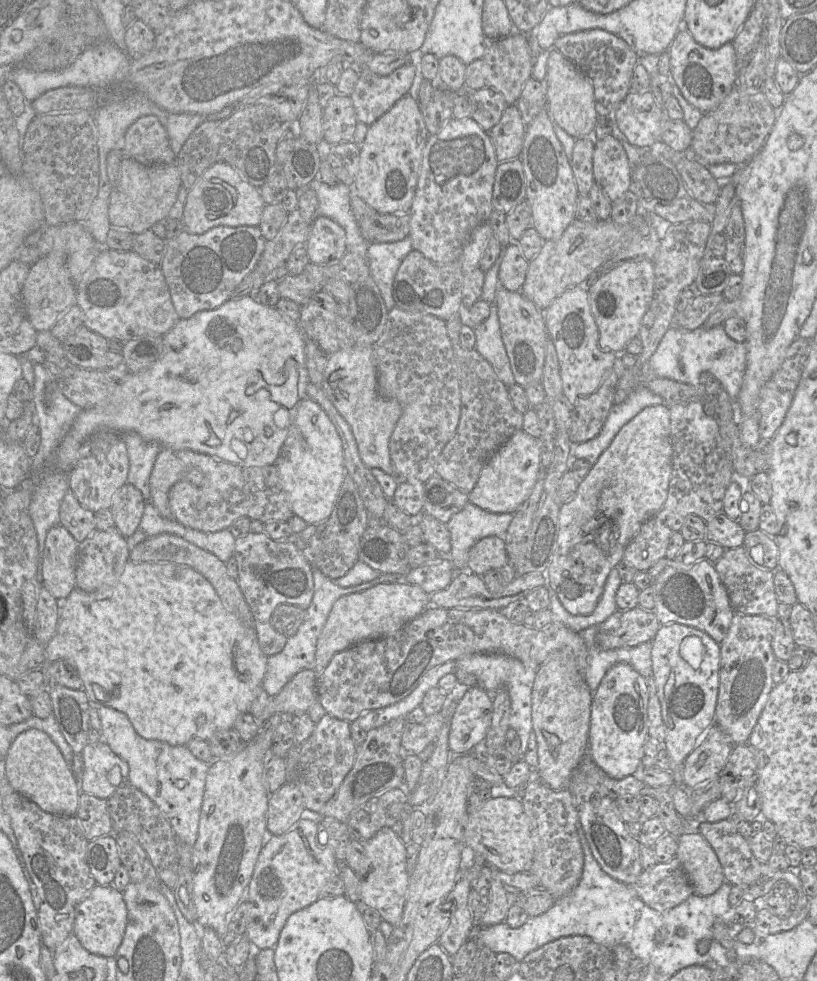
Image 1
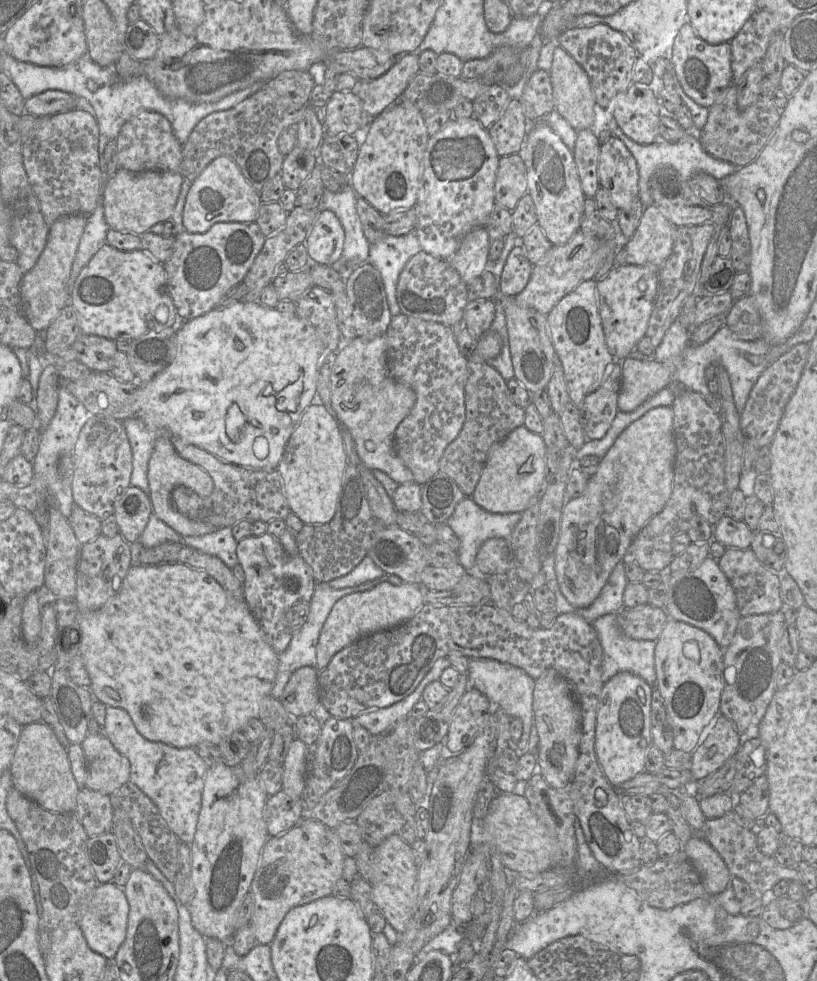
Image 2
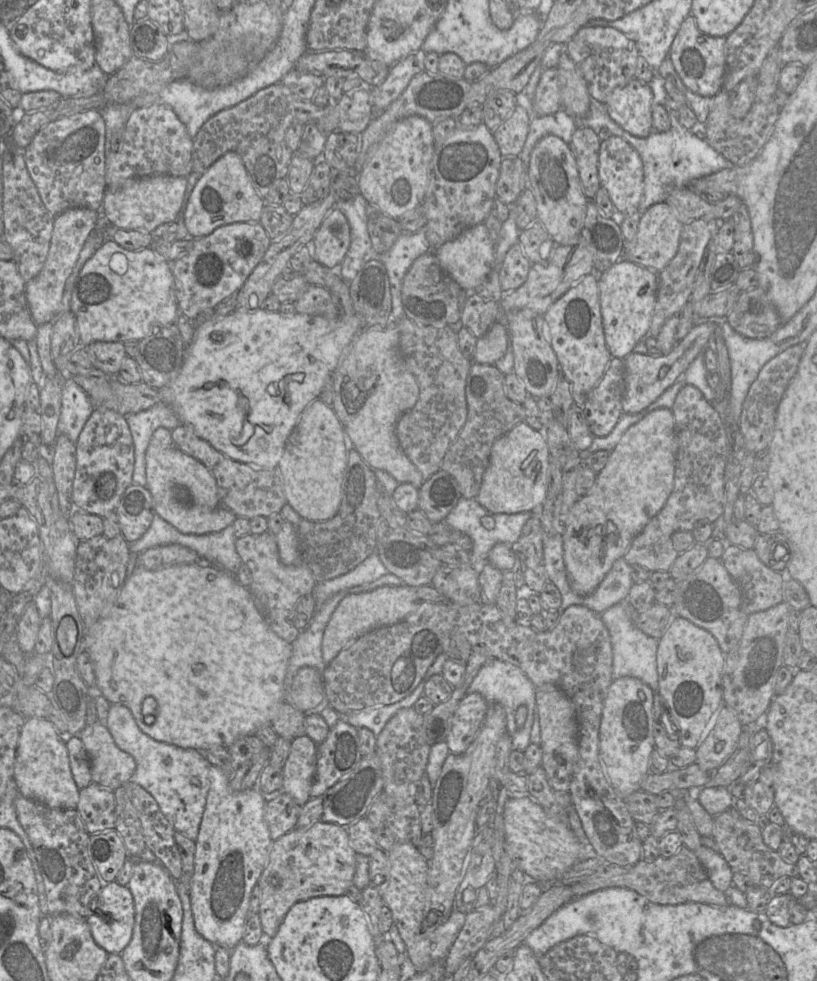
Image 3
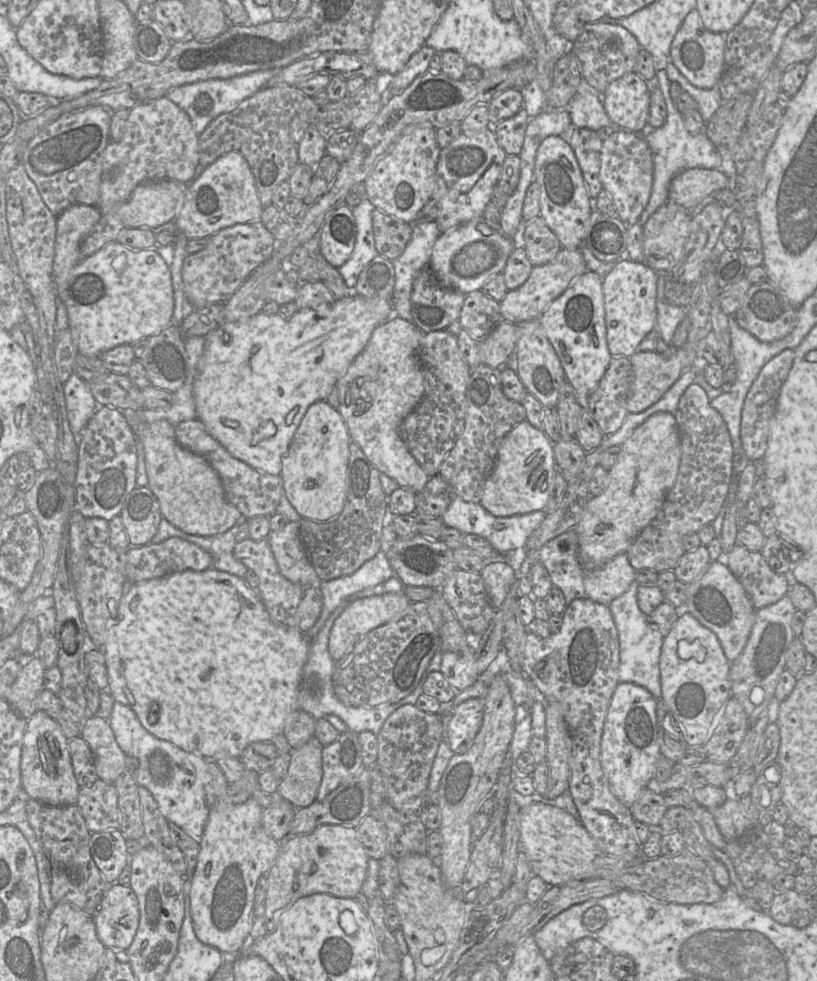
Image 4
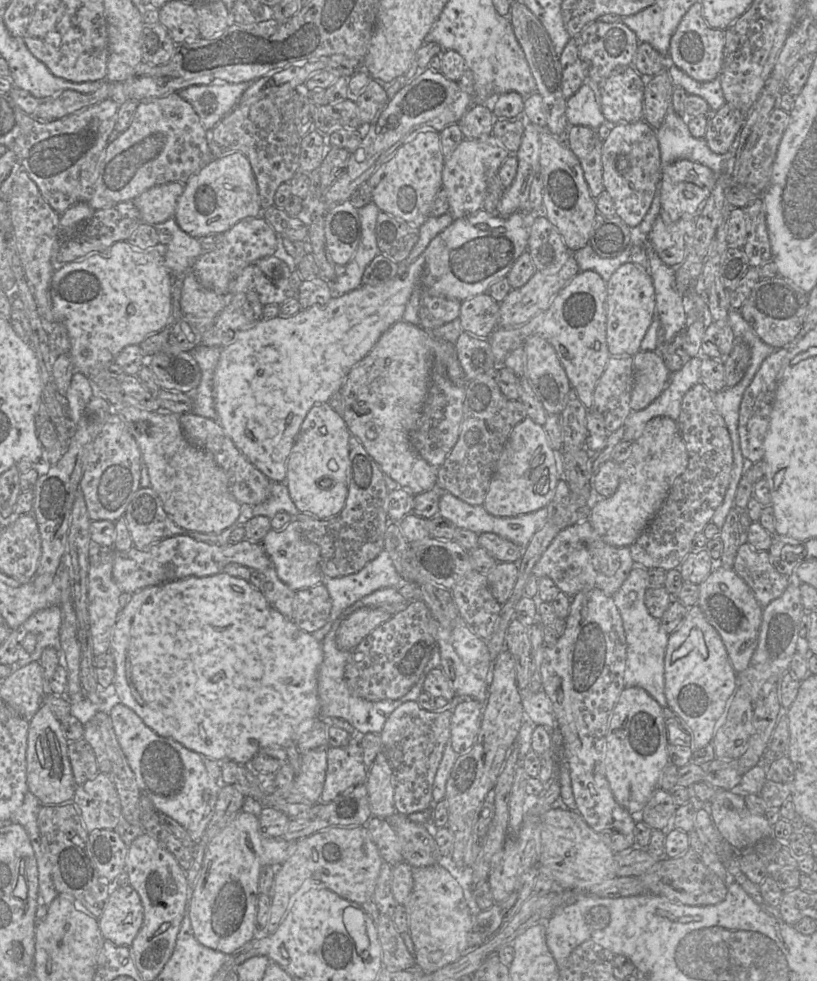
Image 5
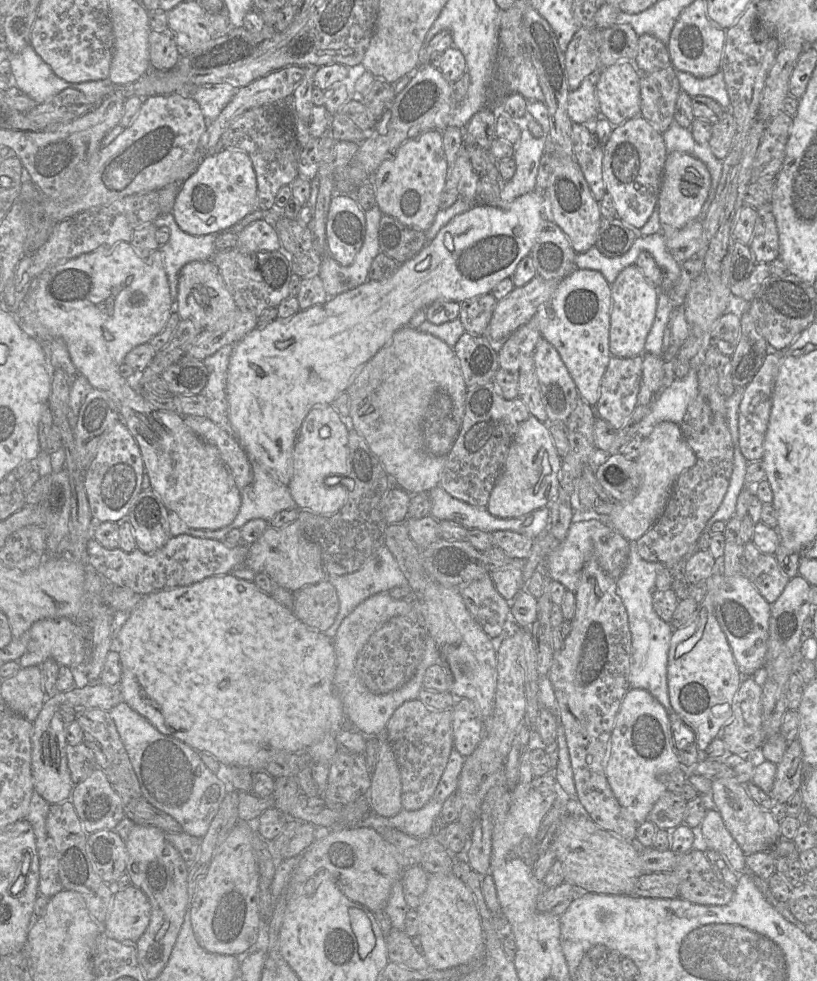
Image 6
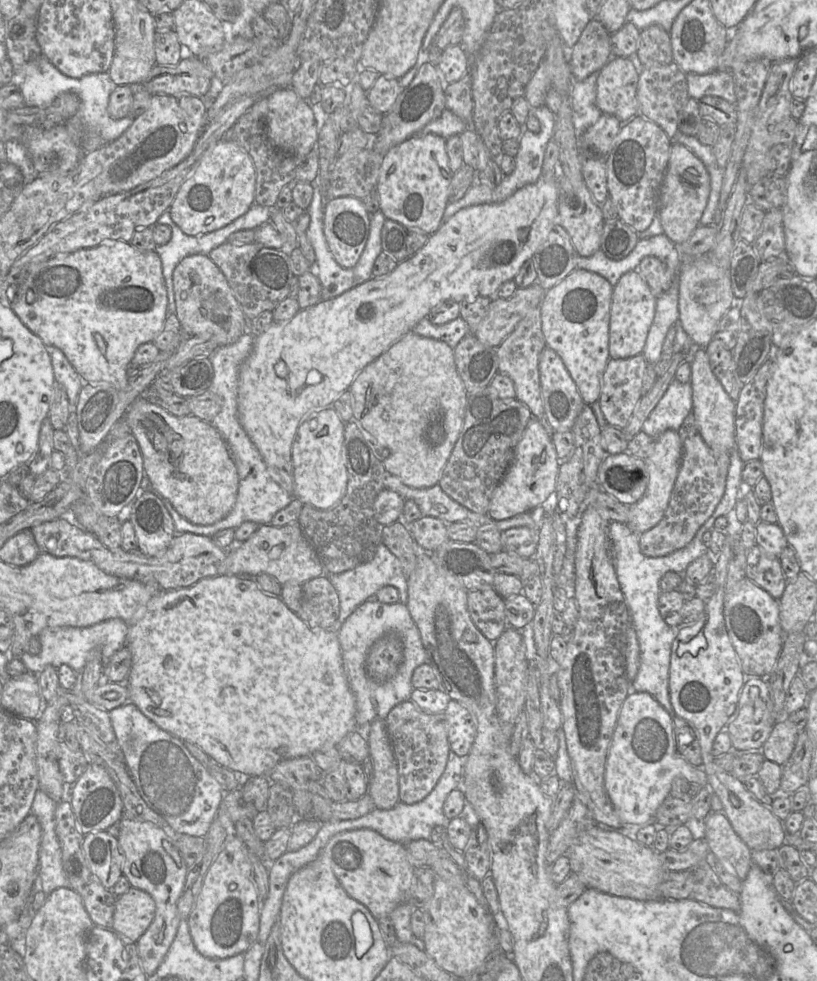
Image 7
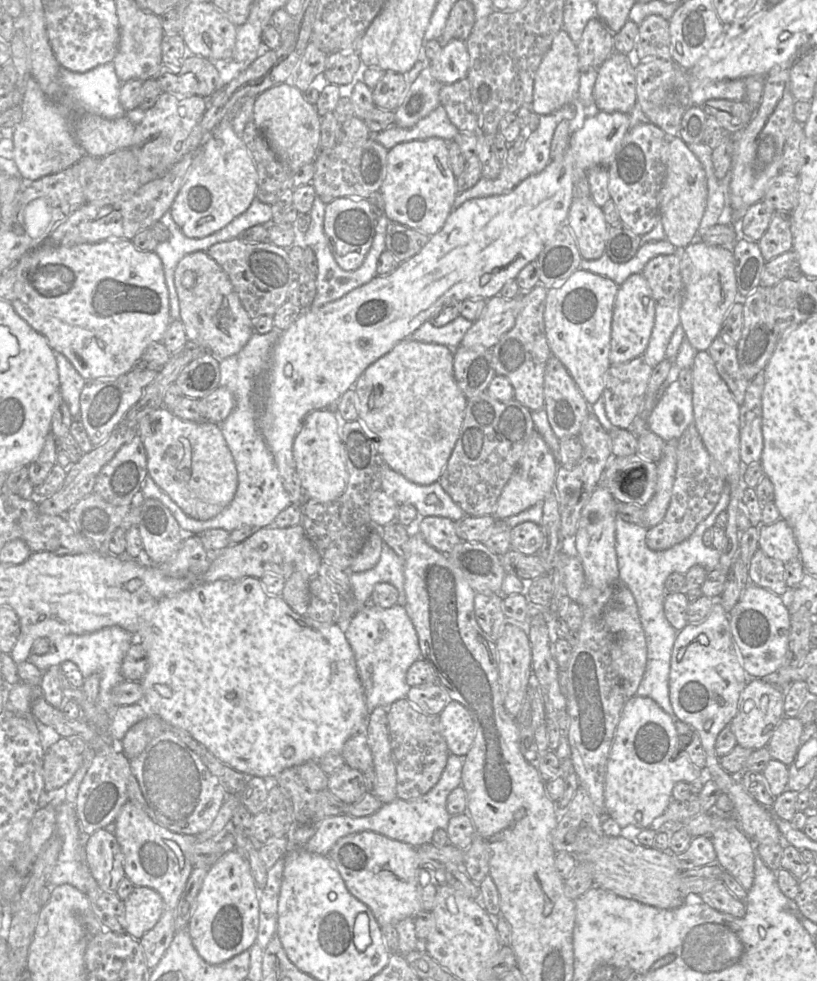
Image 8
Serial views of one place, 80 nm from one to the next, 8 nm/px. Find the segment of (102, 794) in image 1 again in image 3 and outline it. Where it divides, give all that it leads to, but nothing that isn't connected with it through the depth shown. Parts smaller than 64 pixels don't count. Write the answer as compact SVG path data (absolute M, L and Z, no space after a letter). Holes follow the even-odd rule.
M96 722L78 734L91 761L92 782L111 791L131 781L135 759L115 744L108 728Z

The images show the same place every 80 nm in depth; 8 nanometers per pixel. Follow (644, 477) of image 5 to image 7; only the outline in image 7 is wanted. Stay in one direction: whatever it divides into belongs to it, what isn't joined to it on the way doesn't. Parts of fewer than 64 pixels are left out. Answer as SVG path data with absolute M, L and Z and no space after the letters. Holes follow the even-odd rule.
M668 429L655 438L652 453L644 459L649 473L649 482L642 498L629 505L628 527L642 534L653 528L663 518L678 475L682 455L682 442L678 431Z

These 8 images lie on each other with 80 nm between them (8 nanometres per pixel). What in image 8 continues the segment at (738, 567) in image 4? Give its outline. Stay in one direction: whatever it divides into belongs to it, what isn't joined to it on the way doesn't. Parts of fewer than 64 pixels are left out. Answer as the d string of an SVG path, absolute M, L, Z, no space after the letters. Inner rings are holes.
M760 548L751 559L748 576L751 583L779 596L788 590L784 579L784 563L767 556Z

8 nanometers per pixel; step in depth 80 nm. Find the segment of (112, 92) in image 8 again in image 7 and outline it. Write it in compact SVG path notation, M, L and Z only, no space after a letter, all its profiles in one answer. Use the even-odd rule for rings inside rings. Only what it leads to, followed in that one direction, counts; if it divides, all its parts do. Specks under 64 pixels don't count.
M45 58L45 63L40 64L47 67L48 74L52 78L57 78L60 83L67 86L58 92L61 94L72 92L79 97L80 106L76 113L76 123L89 125L90 132L96 132L100 135L102 146L117 139L133 123L134 119L129 115L120 119L114 119L108 114L109 97L116 87L108 72L92 73L80 78L72 78L61 73L47 58Z

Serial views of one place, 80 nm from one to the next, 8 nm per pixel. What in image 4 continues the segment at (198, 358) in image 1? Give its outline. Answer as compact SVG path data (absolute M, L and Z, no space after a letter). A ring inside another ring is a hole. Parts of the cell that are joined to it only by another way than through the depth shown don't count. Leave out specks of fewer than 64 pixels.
M351 293L345 297L335 299L328 305L320 305L317 308L299 309L291 317L283 317L279 313L273 315L266 314L260 311L248 319L222 324L205 335L204 351L197 366L197 374L193 382L197 419L204 424L207 432L233 457L247 463L256 470L272 475L279 475L282 469L282 458L286 454L295 431L297 430L308 407L314 402L326 400L338 379L346 372L355 357L364 349L373 330L379 324L389 319L392 315L392 300L377 296L366 297L356 293ZM225 333L229 334L229 342L226 343L223 342L223 335Z

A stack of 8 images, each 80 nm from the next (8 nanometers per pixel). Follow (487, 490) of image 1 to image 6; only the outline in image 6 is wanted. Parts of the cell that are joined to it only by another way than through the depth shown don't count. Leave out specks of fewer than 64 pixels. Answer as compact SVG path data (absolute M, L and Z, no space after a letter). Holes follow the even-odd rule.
M530 416L518 428L503 469L494 484L487 510L498 518L513 518L549 506L559 492L562 458L553 443L548 424Z

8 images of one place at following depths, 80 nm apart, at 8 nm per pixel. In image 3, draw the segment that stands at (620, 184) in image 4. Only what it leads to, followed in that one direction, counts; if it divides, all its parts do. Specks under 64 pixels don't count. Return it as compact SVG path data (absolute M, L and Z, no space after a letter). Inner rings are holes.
M611 135L600 144L598 175L620 215L632 213L638 209L643 196L644 169L639 153L623 138Z

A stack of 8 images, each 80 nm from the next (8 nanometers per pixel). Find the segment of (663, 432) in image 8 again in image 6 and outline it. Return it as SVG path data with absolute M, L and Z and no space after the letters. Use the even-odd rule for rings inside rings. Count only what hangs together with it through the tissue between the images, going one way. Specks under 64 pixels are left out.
M691 367L683 378L675 378L657 395L649 413L641 421L637 434L646 438L663 421L680 424L688 406L698 395L697 367Z

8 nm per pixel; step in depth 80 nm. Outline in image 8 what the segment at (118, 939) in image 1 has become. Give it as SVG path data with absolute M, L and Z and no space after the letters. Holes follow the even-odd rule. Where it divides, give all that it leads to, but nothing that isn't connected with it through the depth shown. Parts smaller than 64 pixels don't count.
M135 886L124 900L123 928L136 940L151 930L163 912L163 900L154 889Z

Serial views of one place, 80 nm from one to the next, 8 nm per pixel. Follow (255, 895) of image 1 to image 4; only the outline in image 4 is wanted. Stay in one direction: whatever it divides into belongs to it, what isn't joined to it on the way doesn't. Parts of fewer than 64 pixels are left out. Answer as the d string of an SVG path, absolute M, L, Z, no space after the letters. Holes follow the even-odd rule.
M325 824L309 834L288 836L280 843L280 852L267 873L268 890L264 901L267 933L276 930L281 914L301 897L327 893L340 898L354 898L361 892L369 856L356 828Z

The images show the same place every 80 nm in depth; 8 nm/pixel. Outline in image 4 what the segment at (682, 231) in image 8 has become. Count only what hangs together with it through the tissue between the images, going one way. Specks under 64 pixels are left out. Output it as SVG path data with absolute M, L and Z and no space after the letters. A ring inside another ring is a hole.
M692 168L676 175L669 187L669 200L695 212L713 193L730 187L729 177L717 169Z

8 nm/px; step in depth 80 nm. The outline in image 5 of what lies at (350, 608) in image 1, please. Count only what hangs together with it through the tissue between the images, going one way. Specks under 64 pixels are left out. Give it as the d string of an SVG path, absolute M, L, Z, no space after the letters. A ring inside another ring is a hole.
M364 607L344 619L337 631L336 645L343 651L354 650L375 628L392 617L383 608Z

